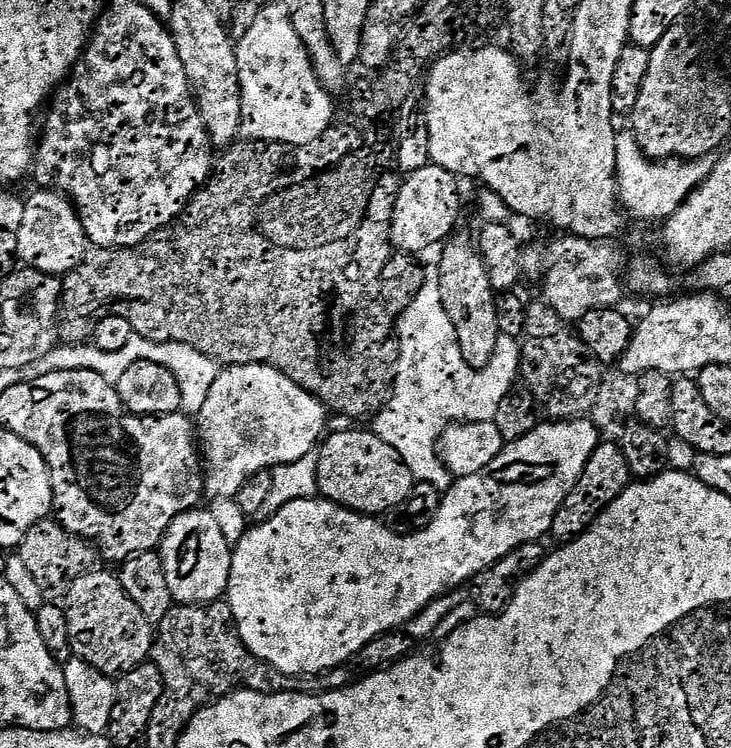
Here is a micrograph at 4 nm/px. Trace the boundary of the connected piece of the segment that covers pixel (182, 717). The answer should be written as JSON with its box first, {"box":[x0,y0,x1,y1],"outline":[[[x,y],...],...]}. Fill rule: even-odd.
{"box":[151,603,258,730],"outline":[[[227,603],[176,606],[158,624],[151,659],[164,676],[168,724],[175,730],[188,727],[201,708],[239,689],[258,667],[258,661],[236,633]],[[244,680],[244,681],[243,681]]]}

